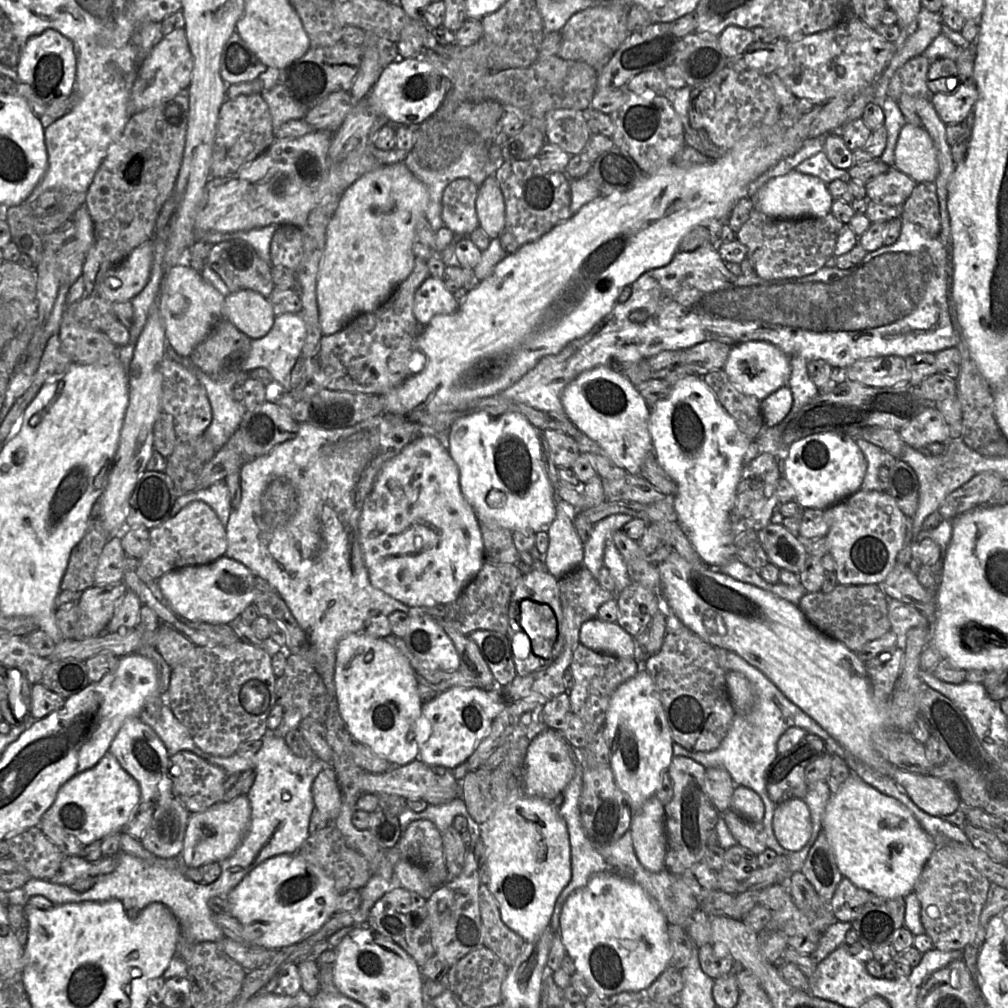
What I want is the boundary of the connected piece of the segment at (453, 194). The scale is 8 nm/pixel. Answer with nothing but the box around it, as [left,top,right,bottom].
[441,178,479,237]

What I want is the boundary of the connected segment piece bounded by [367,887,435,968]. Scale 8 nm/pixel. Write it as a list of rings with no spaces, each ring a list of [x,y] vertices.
[[[402,887],[388,891],[370,909],[367,926],[398,944],[420,968],[435,955],[431,940],[427,901],[415,892]]]

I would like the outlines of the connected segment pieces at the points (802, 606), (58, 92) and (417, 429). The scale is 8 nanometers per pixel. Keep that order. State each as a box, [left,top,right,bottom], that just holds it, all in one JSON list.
[[796,584,928,653],[15,29,77,103],[170,406,483,704]]

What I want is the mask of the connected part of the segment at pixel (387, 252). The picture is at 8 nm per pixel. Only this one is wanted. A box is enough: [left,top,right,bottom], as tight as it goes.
[316,162,429,336]

